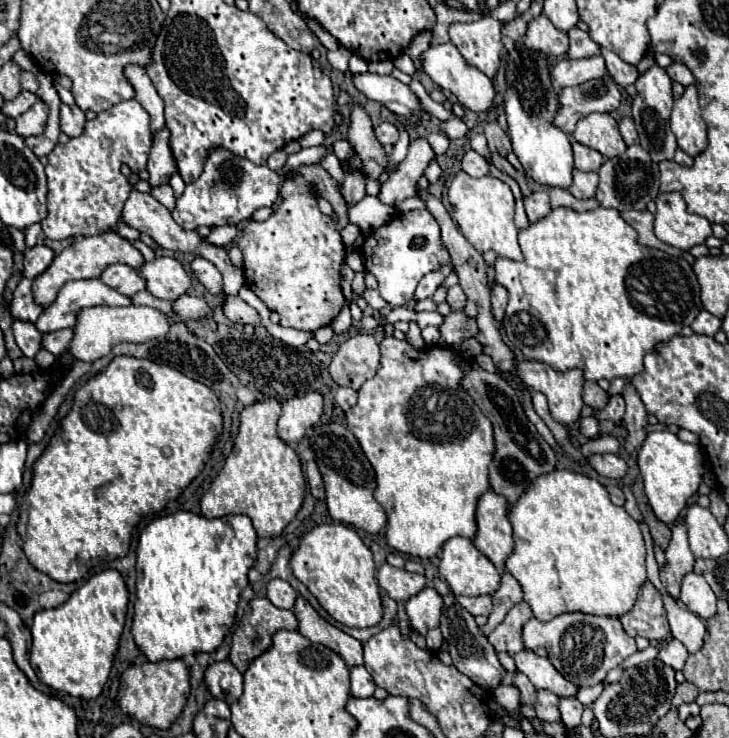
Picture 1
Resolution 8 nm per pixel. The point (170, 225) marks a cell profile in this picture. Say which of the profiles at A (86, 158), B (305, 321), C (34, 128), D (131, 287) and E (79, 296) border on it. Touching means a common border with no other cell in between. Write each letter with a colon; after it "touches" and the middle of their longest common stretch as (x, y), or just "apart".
A: touches (126, 201)
B: touches (244, 275)
C: apart
D: apart
E: apart

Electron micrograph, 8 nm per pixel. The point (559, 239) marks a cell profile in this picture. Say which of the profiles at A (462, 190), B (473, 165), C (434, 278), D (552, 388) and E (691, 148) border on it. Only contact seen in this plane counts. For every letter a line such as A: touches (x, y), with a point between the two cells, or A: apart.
A: touches (520, 249)
B: apart
C: apart
D: touches (559, 369)
E: apart

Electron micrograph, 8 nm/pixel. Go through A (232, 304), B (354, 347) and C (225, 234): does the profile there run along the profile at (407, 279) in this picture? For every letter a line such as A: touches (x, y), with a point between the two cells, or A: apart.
A: apart
B: apart
C: apart

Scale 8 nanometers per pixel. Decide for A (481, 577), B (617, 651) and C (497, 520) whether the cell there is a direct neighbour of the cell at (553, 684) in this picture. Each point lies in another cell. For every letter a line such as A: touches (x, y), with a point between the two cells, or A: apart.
A: apart
B: touches (560, 673)
C: apart

